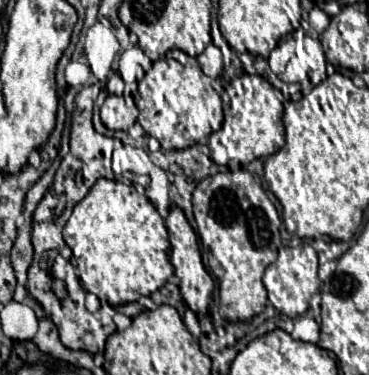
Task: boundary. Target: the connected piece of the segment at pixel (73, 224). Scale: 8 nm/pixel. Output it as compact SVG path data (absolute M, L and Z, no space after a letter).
M98 179L94 187L88 191L88 195L80 203L76 203L62 235L66 245L72 249L82 287L96 295L100 287L100 291L104 293L106 301L112 307L126 305L138 301L138 297L142 295L154 293L174 275L174 267L168 259L170 243L168 243L168 231L164 219L158 215L158 211L144 195L144 189L140 185L124 185L120 181Z

